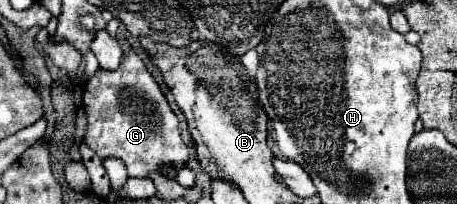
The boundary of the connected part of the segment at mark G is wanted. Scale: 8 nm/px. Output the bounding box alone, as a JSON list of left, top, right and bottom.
[82,53,190,177]

